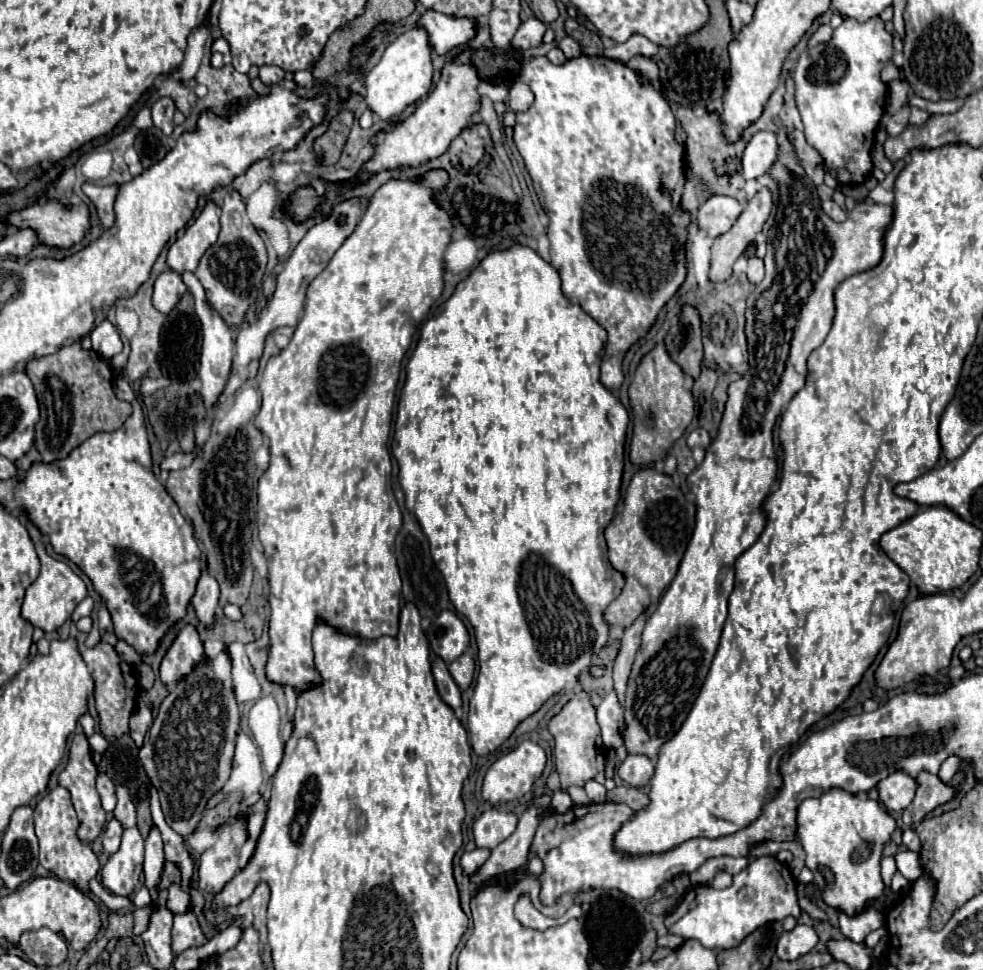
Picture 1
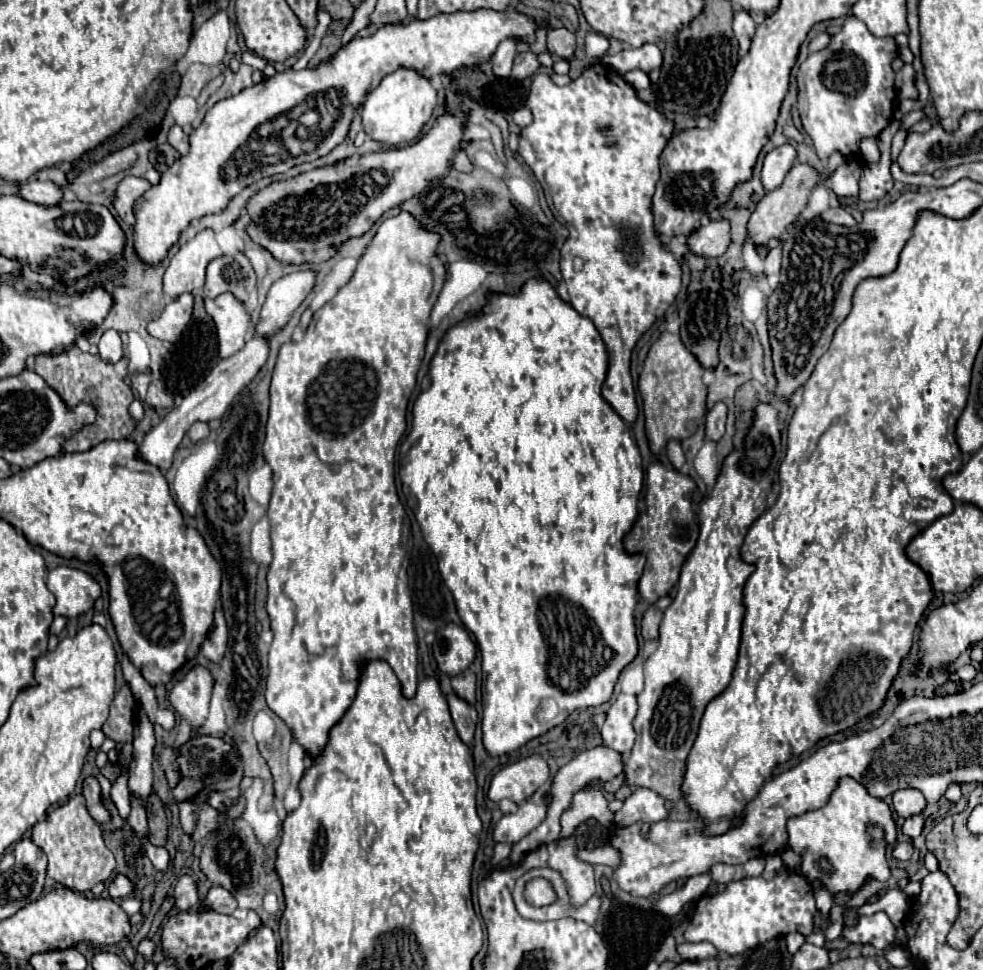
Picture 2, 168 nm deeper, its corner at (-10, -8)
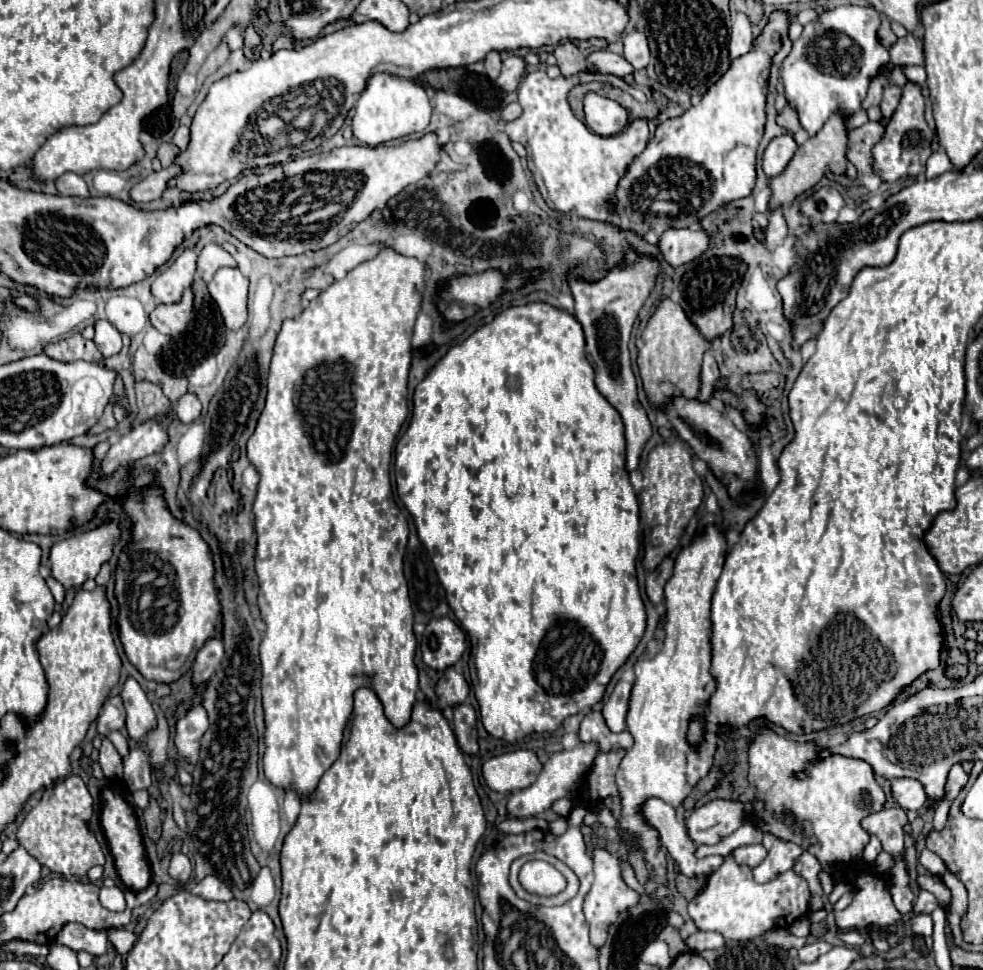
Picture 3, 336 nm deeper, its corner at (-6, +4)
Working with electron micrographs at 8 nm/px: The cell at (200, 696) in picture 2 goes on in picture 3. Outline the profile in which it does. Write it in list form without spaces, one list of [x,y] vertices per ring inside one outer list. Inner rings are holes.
[[[194,708],[194,712],[186,712],[186,716],[178,720],[174,744],[178,756],[182,756],[188,764],[196,764],[200,752],[200,740],[206,730],[208,730],[208,716],[204,708]]]

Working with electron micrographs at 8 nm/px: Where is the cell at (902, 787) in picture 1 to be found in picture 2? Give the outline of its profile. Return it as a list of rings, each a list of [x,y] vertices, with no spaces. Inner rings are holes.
[[[916,788],[896,790],[892,794],[892,800],[894,800],[894,810],[902,818],[910,818],[914,814],[920,814],[924,810],[924,806],[926,806],[924,794],[920,790],[916,790]]]

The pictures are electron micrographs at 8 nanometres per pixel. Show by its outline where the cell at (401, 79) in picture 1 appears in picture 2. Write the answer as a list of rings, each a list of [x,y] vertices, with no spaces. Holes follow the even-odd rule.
[[[398,68],[396,72],[384,76],[376,90],[372,90],[364,100],[364,116],[362,124],[370,138],[380,140],[390,146],[400,146],[412,142],[422,126],[428,122],[436,106],[436,88],[432,86],[430,78],[422,76],[414,68]]]

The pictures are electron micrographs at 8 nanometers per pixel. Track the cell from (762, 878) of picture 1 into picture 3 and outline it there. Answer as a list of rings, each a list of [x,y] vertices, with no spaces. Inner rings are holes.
[[[732,854],[724,858],[724,864],[714,872],[704,890],[688,904],[688,914],[700,930],[712,930],[726,940],[752,940],[772,928],[788,928],[794,920],[806,916],[810,890],[804,878],[792,870],[780,874],[768,884],[758,884],[752,878],[752,870],[746,864],[738,864]]]

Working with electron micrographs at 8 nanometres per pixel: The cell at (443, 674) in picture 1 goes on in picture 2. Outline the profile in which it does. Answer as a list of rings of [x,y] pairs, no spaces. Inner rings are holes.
[[[454,692],[448,694],[448,706],[450,706],[450,714],[452,714],[452,720],[456,724],[456,730],[458,730],[460,738],[466,744],[472,744],[476,722],[478,722],[476,710],[466,700],[462,700],[460,696],[456,696]]]

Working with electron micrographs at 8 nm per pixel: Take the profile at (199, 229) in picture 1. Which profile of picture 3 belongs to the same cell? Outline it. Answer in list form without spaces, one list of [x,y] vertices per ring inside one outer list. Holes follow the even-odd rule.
[[[184,250],[172,266],[168,266],[154,282],[152,296],[158,304],[174,304],[182,300],[182,292],[192,286],[196,274],[196,252]]]

